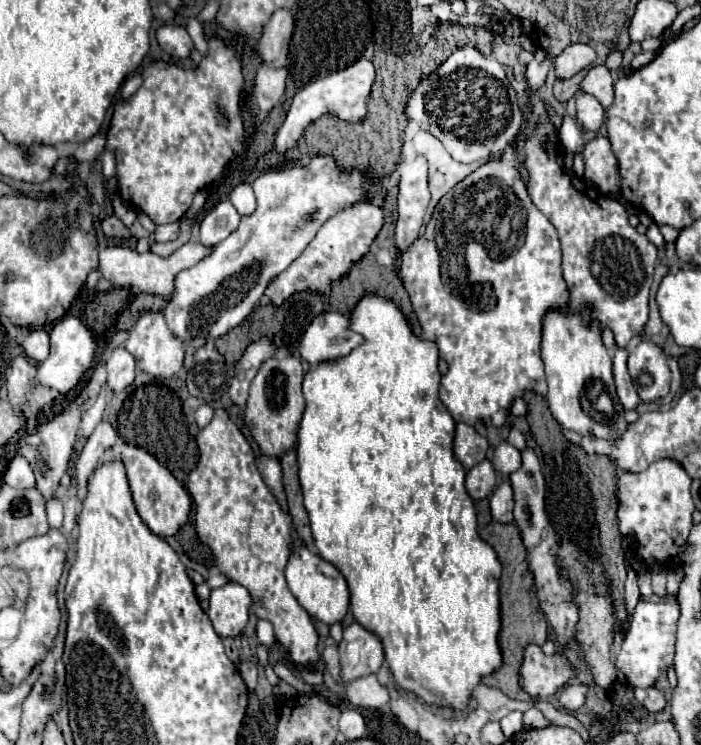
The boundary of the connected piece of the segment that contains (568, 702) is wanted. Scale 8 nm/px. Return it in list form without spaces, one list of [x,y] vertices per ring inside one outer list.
[[[572,684],[572,686],[568,686],[558,696],[558,706],[564,708],[564,710],[570,710],[570,712],[580,710],[586,704],[586,700],[588,700],[588,690],[590,688],[586,684]]]

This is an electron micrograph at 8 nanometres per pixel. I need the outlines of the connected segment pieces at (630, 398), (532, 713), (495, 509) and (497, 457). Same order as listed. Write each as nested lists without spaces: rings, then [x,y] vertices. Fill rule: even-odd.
[[[618,348],[618,352],[614,354],[614,382],[616,382],[616,394],[624,410],[634,410],[640,404],[640,396],[626,370],[626,358],[628,358],[628,352],[624,348]]]
[[[534,706],[530,710],[524,712],[524,726],[532,726],[532,728],[546,728],[550,726],[550,720]]]
[[[504,480],[490,496],[490,512],[496,522],[512,522],[512,488],[508,480]]]
[[[502,440],[496,448],[494,448],[494,458],[492,458],[492,464],[498,472],[502,474],[512,474],[520,468],[520,450],[514,448],[510,442]]]

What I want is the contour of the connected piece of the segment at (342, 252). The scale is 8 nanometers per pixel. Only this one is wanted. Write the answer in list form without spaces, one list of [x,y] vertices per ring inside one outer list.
[[[370,202],[356,204],[348,210],[338,212],[318,230],[316,238],[310,242],[304,254],[296,258],[294,264],[266,288],[266,296],[270,298],[272,304],[280,306],[286,298],[290,298],[294,292],[300,292],[300,290],[328,292],[330,282],[342,278],[350,270],[350,266],[370,250],[370,244],[374,242],[382,226],[384,226],[384,212],[380,206],[370,204]]]

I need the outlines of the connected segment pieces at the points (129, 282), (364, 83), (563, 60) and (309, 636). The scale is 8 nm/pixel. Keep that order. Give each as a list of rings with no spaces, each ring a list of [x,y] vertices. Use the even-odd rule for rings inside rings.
[[[192,238],[188,244],[184,244],[182,248],[178,248],[174,254],[170,254],[166,258],[162,258],[150,250],[140,254],[134,248],[114,246],[114,248],[104,248],[100,252],[100,270],[106,280],[110,280],[114,286],[120,286],[120,288],[130,288],[130,290],[148,292],[148,294],[172,294],[174,276],[182,268],[190,268],[196,262],[200,262],[208,252],[210,252],[210,248],[202,246],[196,238]]]
[[[360,58],[358,62],[354,62],[352,66],[348,66],[346,70],[338,70],[332,72],[328,78],[320,78],[312,84],[308,84],[308,88],[302,88],[294,100],[292,106],[288,110],[288,116],[284,120],[284,124],[280,126],[278,134],[276,134],[276,152],[284,154],[288,148],[296,146],[298,138],[302,136],[304,128],[310,122],[316,122],[322,114],[334,114],[346,122],[358,122],[364,118],[366,114],[366,98],[370,94],[374,82],[374,66],[372,60],[368,58]]]
[[[570,44],[554,60],[554,72],[558,78],[572,78],[582,68],[590,66],[596,60],[596,52],[588,44]]]
[[[218,408],[212,422],[198,432],[196,444],[200,460],[188,474],[186,488],[194,504],[198,538],[212,550],[218,572],[230,582],[248,588],[252,598],[250,612],[274,626],[276,640],[290,652],[292,660],[302,666],[318,662],[318,634],[312,618],[290,594],[284,578],[284,568],[292,552],[290,514],[266,486],[254,464],[254,452],[248,440],[222,408]]]

